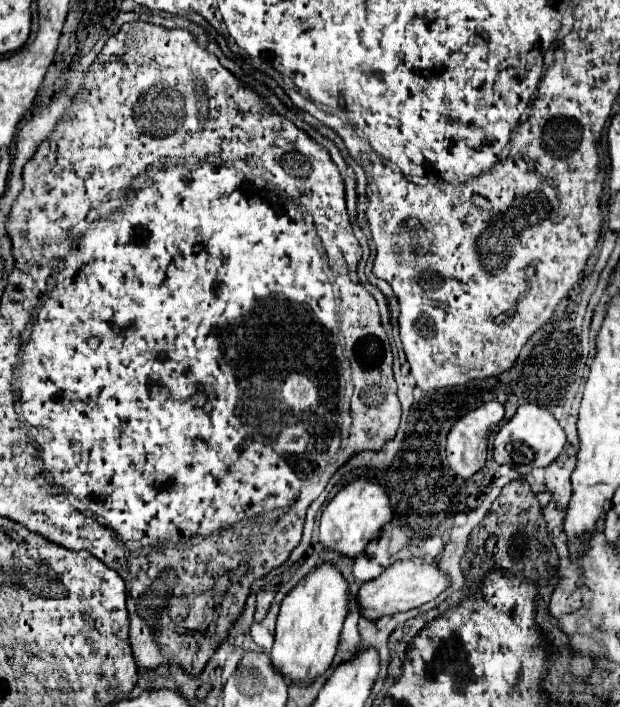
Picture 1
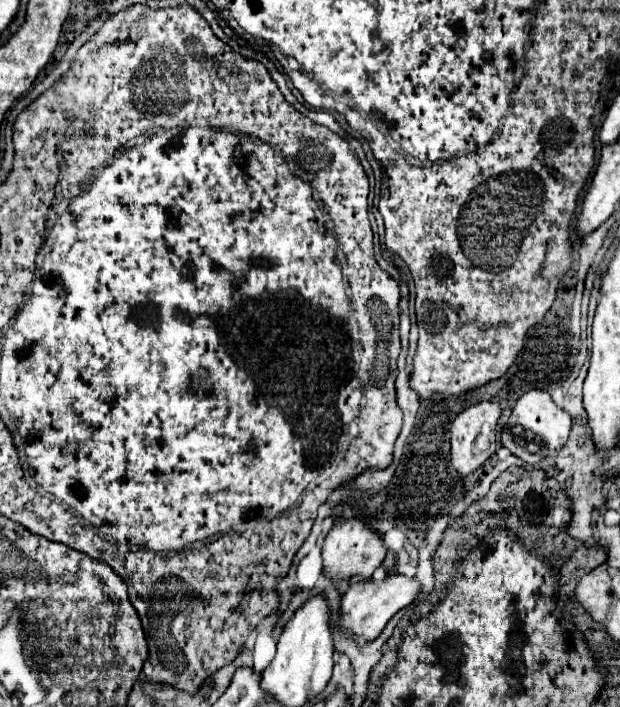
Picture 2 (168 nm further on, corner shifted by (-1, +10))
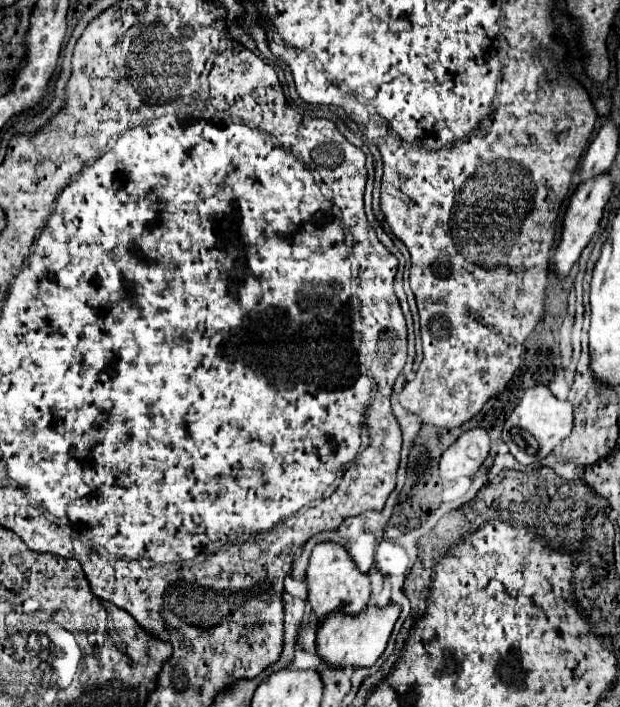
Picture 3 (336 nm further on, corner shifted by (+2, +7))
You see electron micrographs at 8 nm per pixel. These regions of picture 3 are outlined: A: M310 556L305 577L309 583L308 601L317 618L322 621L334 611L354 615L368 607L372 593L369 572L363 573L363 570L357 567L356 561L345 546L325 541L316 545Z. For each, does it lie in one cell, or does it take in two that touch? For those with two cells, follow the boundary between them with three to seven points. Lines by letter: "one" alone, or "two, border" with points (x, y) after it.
A: one

